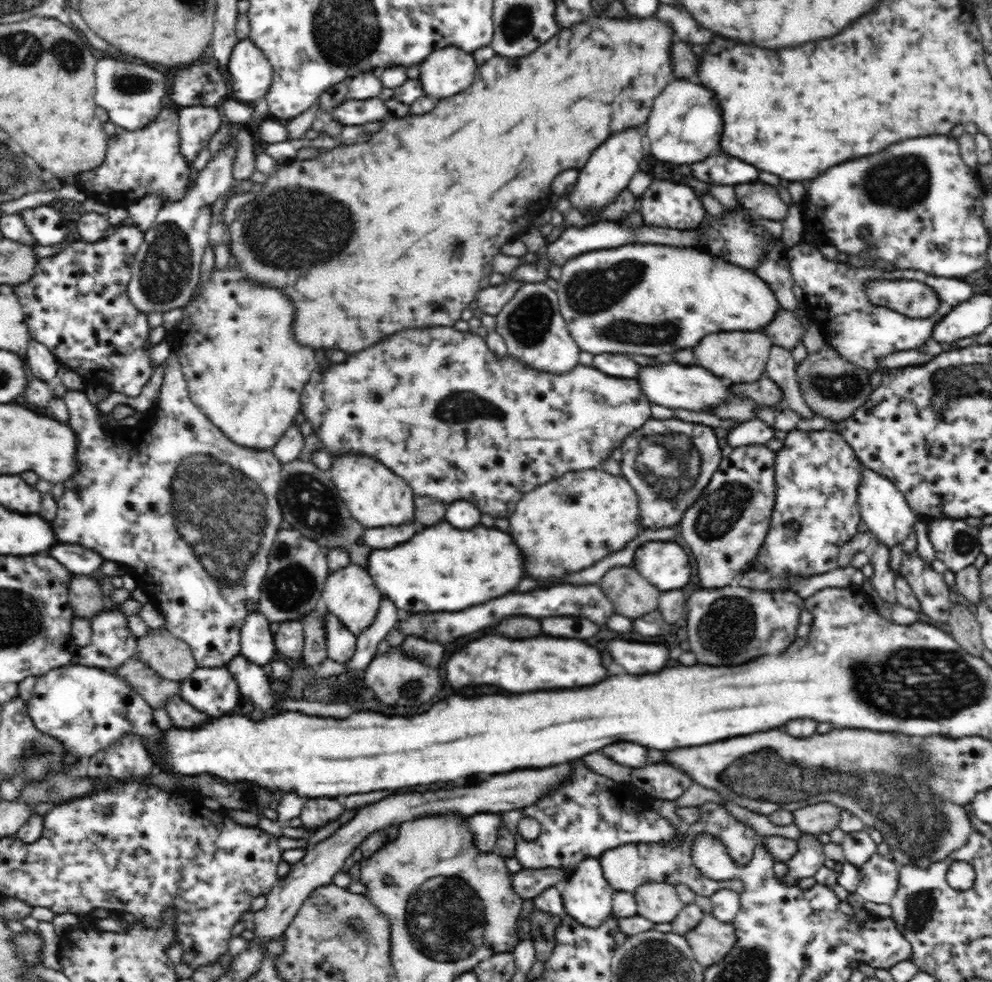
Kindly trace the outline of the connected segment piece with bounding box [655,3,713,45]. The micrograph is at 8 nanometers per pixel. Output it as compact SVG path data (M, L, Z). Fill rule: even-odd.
M660 3L655 15L674 29L675 36L680 41L704 45L713 39L713 32L696 21L684 6L674 7L672 4Z

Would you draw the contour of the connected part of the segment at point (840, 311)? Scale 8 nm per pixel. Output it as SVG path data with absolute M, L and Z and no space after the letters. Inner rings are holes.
M800 242L793 247L787 249L787 259L789 269L791 270L795 284L800 285L806 298L806 308L812 316L813 324L816 324L820 332L825 336L826 344L836 349L846 360L852 364L856 364L860 368L866 370L881 371L878 368L876 360L882 359L884 356L891 355L900 351L914 350L920 348L928 338L932 336L934 327L956 306L965 300L971 299L973 292L972 286L961 279L945 279L926 274L916 269L900 269L894 272L882 270L882 268L859 267L852 269L846 263L836 264L832 260L826 259L819 249L812 247L806 242ZM917 280L922 284L927 284L934 289L934 292L940 297L940 308L930 318L910 318L900 314L888 307L880 307L873 302L867 295L867 286L874 281L909 281Z

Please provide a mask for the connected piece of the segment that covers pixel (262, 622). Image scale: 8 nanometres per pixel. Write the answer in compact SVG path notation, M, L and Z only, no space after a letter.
M259 611L251 612L240 628L240 652L250 663L262 667L274 656L275 637L270 633L271 621Z

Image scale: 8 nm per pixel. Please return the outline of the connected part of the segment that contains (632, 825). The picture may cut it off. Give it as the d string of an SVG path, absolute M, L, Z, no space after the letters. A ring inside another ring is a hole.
M578 762L566 780L548 794L540 796L535 806L499 813L502 816L502 826L514 835L514 857L522 869L562 868L566 869L567 878L570 878L584 859L599 859L604 851L611 848L630 843L667 843L674 838L677 829L659 813L648 810L646 814L626 814L624 804L616 802L616 796L608 788L608 779L590 769L584 762ZM528 817L540 823L537 839L524 839L518 833L518 822Z

